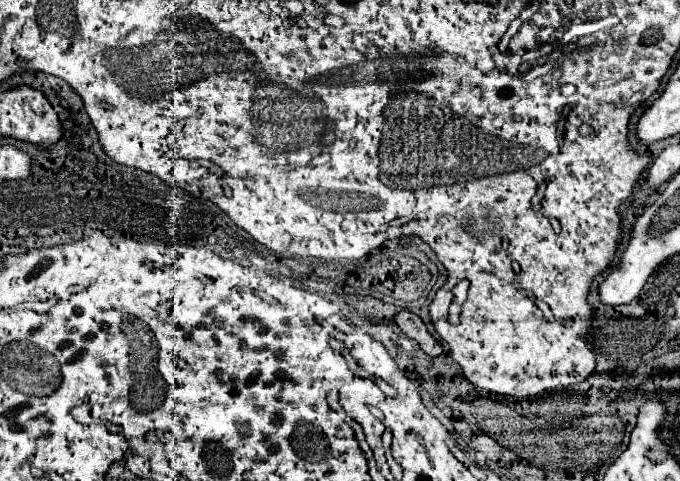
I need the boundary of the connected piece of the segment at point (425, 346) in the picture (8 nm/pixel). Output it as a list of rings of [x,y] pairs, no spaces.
[[[401,310],[399,314],[395,314],[393,320],[395,320],[395,324],[403,330],[405,336],[413,338],[413,340],[421,346],[421,350],[423,350],[425,354],[429,354],[429,356],[439,356],[439,354],[443,352],[441,344],[427,332],[423,320],[421,320],[417,314],[413,314],[413,312],[409,312],[409,310]]]

